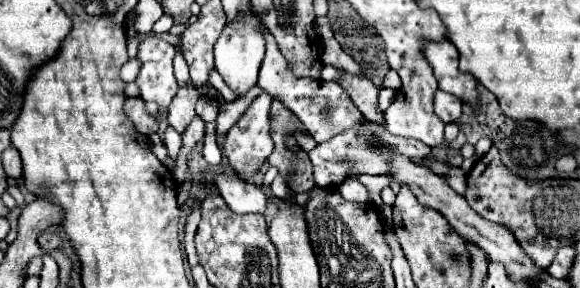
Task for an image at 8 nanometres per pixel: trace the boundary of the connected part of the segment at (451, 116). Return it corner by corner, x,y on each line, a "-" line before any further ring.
438,89
436,97
434,97
434,111
444,123
452,123
452,121
460,119
462,103
454,95
448,95
446,91

